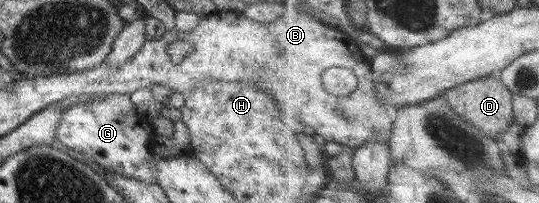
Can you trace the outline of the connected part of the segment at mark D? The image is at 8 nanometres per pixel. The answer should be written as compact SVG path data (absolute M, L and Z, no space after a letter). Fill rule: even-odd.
M489 76L477 81L465 83L447 91L446 95L449 95L449 97L447 97L449 105L451 105L459 115L478 125L487 132L489 137L493 137L493 139L501 143L503 141L503 131L507 131L513 121L517 122L514 105L515 93L504 86L498 77Z

